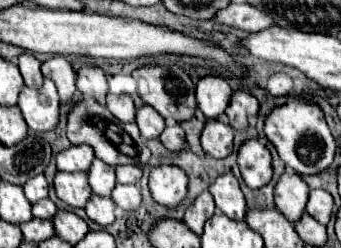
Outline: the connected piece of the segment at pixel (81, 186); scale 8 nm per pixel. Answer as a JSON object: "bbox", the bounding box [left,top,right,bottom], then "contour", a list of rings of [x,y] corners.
{"bbox":[55,172,91,208],"contour":[[[57,172],[55,174],[55,194],[59,200],[63,200],[65,204],[73,208],[85,208],[91,196],[87,174],[85,172],[73,172],[73,174]]]}

